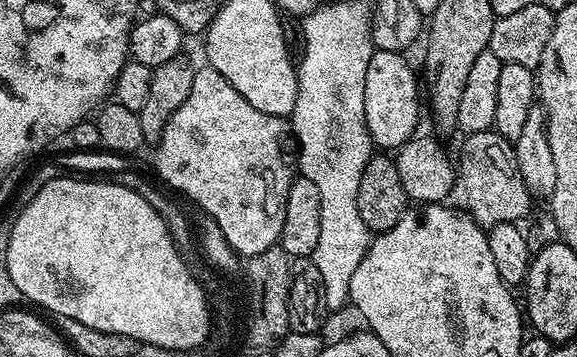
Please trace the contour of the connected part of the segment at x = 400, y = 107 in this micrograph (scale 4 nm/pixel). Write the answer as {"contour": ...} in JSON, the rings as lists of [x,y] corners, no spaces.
{"contour":[[[373,49],[372,55],[370,56],[370,64],[366,67],[366,128],[370,132],[372,137],[373,147],[379,148],[384,152],[395,152],[400,149],[400,147],[406,145],[411,138],[417,133],[416,125],[420,122],[420,102],[422,106],[422,86],[418,81],[418,70],[411,66],[410,63],[404,59],[405,55],[399,50],[378,50]]]}

